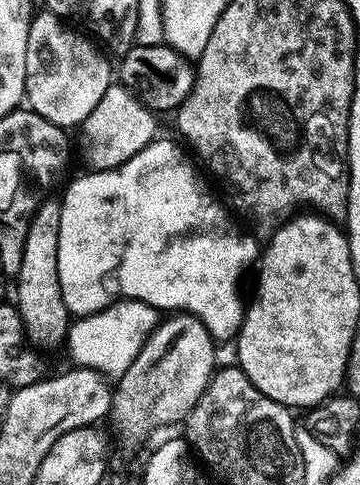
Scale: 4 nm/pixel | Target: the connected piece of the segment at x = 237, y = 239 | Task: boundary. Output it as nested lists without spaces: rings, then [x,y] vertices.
[[[154,139],[151,140],[143,150],[137,152],[131,159],[129,159],[127,162],[121,163],[121,165],[117,166],[115,169],[88,171],[89,173],[85,174],[84,177],[77,178],[76,181],[73,182],[72,185],[64,191],[63,197],[61,196],[61,204],[59,206],[59,210],[61,211],[61,239],[57,239],[57,275],[59,276],[59,282],[61,283],[61,295],[65,299],[65,307],[67,308],[68,314],[74,315],[76,318],[87,317],[90,313],[99,313],[101,310],[106,309],[107,306],[114,305],[116,301],[126,299],[128,301],[140,301],[141,303],[151,305],[154,309],[160,311],[166,311],[166,309],[175,309],[171,311],[178,311],[180,314],[196,317],[197,320],[199,320],[201,324],[204,325],[207,330],[209,330],[211,336],[215,338],[216,342],[223,343],[223,341],[229,340],[230,337],[231,340],[238,338],[239,329],[243,325],[243,314],[245,312],[245,300],[243,301],[242,295],[239,294],[239,280],[242,279],[243,272],[245,272],[246,269],[250,267],[250,265],[252,268],[252,266],[256,264],[257,258],[261,253],[261,245],[254,236],[248,235],[246,232],[244,232],[245,234],[239,233],[238,227],[235,226],[229,218],[227,218],[228,210],[226,208],[223,210],[222,207],[219,206],[217,202],[215,202],[214,195],[211,194],[205,186],[199,185],[199,177],[197,174],[195,174],[194,167],[191,166],[192,158],[190,156],[188,157],[189,158],[187,158],[186,155],[183,154],[182,151],[179,150],[173,142]]]

